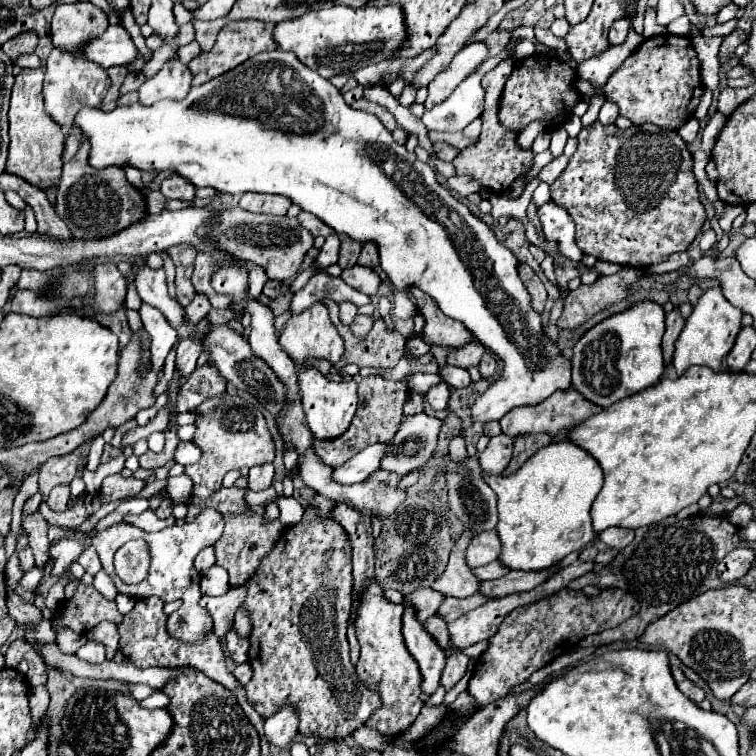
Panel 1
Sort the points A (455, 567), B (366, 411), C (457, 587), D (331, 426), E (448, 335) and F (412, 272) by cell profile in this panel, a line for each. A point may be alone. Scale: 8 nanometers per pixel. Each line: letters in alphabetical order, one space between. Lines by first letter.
A C
B
D
E
F

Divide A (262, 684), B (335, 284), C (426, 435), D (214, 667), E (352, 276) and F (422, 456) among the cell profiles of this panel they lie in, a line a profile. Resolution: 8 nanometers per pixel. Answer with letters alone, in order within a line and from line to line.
A
B
C F
D
E

